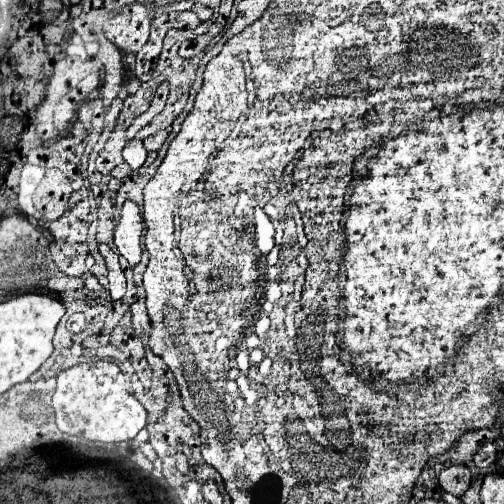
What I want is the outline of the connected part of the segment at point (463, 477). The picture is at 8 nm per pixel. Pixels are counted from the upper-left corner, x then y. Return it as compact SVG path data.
M450 466L440 472L438 480L440 480L440 488L444 488L446 492L456 497L461 497L470 488L472 474L466 466Z

